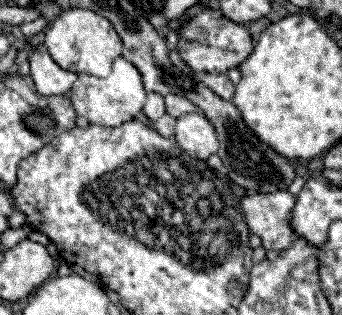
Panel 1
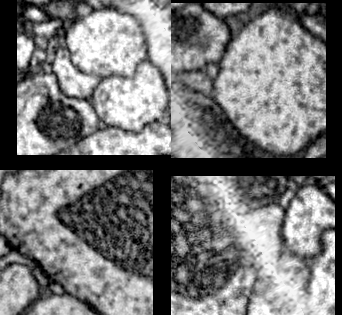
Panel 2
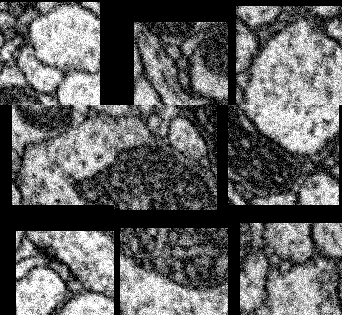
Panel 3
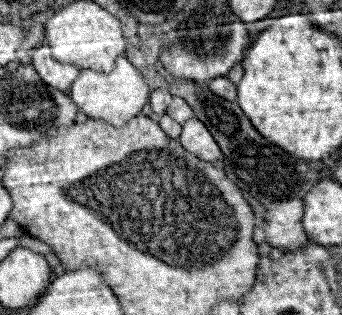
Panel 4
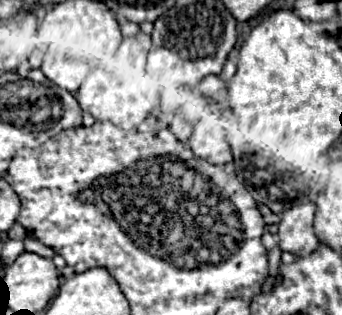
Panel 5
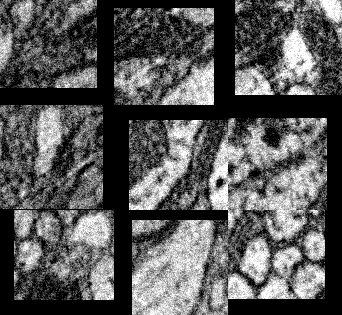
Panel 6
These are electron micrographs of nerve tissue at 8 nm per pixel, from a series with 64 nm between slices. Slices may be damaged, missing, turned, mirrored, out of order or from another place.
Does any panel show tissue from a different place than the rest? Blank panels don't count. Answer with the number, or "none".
6

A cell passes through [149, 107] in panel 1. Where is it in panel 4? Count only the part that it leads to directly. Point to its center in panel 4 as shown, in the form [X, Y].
[160, 98]

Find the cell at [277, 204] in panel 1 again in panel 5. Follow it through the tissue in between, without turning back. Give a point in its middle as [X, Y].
[297, 236]

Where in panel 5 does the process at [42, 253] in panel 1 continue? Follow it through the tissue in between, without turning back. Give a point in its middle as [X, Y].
[29, 286]

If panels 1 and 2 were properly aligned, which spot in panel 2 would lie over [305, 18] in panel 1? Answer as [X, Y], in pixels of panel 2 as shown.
[284, 12]

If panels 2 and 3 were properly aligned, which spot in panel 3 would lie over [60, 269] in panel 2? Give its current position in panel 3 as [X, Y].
[88, 269]

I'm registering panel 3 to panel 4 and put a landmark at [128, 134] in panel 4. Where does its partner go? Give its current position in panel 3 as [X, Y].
[116, 133]

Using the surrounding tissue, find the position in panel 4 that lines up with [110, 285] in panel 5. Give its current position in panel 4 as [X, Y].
[101, 282]

